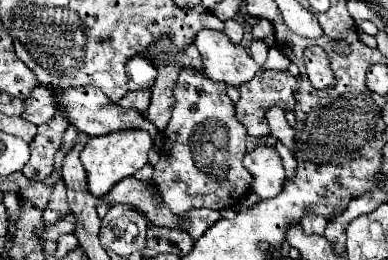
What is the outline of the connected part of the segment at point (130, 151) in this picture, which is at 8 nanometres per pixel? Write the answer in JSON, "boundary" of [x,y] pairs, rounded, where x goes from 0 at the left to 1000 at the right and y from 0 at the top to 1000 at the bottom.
{"boundary":[[[320,500],[320,508],[294,508],[273,515],[258,531],[227,531],[216,577],[206,585],[206,623],[222,654],[227,685],[227,738],[247,762],[263,769],[304,692],[325,677],[345,677],[351,654],[361,654],[371,631],[381,631],[381,577],[392,562],[392,523],[371,500]]]}

